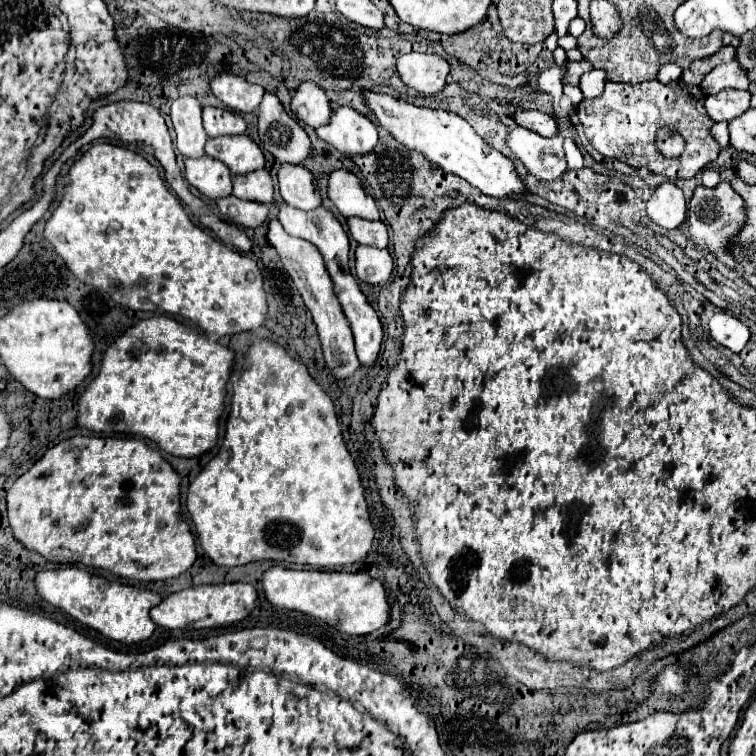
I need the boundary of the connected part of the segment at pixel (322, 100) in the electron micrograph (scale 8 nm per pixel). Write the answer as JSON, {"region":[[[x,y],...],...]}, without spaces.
{"region":[[[303,82],[291,98],[291,112],[295,120],[309,124],[311,128],[319,128],[331,120],[333,110],[325,92],[317,84]]]}

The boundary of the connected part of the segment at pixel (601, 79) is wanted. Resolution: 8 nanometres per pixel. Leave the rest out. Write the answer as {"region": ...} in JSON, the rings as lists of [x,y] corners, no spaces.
{"region":[[[591,70],[591,72],[583,74],[579,88],[581,88],[585,98],[597,98],[597,96],[601,96],[601,92],[605,88],[605,82],[607,82],[607,72]]]}

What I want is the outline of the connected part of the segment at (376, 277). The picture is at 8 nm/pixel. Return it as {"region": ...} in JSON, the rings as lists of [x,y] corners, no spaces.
{"region":[[[357,246],[357,278],[369,286],[389,284],[393,274],[393,258],[389,250],[379,250],[371,246]]]}

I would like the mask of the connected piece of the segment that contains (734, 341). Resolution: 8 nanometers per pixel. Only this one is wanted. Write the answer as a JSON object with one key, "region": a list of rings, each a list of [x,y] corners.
{"region":[[[715,312],[711,316],[709,332],[717,344],[729,348],[731,352],[741,352],[749,340],[749,328],[727,312]]]}

